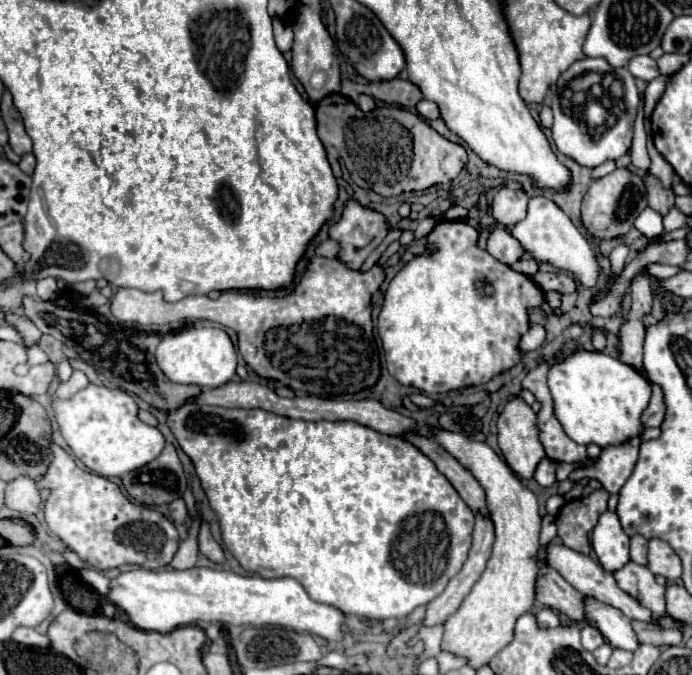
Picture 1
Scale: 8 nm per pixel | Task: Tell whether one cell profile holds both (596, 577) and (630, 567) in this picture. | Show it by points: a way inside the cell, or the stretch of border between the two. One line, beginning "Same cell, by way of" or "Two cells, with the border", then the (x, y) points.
Two cells, with the border (613, 574), (619, 588), (627, 592), (629, 596), (633, 596), (645, 608), (651, 610), (655, 620)

